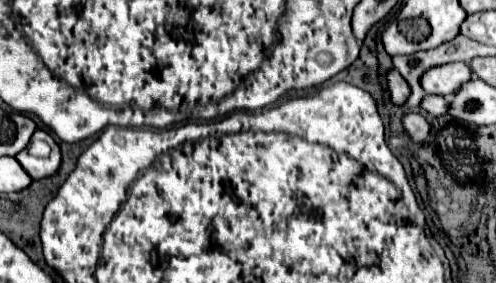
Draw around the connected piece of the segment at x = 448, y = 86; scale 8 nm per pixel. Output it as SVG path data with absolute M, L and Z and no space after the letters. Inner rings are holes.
M453 62L441 68L431 68L421 78L421 84L427 94L453 96L465 82L471 80L471 68L465 62Z

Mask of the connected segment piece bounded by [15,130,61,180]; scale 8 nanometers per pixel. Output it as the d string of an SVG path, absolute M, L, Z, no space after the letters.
M37 130L37 134L39 134L41 140L45 140L45 142L51 146L51 156L49 156L49 158L35 158L35 156L31 156L27 150L21 150L21 152L15 156L15 158L19 160L19 164L25 168L25 172L27 172L33 180L49 178L49 176L53 176L53 174L59 170L59 166L61 166L61 152L59 152L59 146L55 144L55 140L53 140L49 134L41 132L41 130Z

